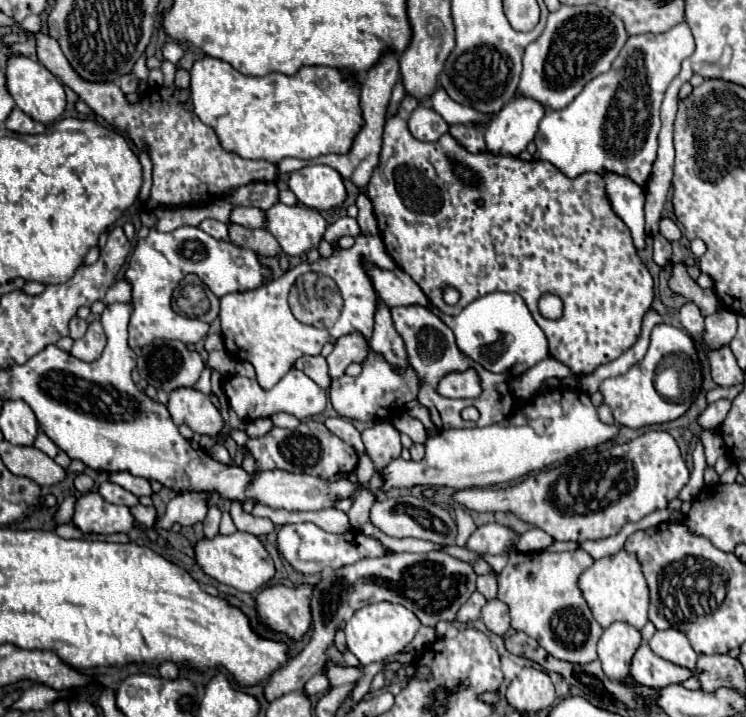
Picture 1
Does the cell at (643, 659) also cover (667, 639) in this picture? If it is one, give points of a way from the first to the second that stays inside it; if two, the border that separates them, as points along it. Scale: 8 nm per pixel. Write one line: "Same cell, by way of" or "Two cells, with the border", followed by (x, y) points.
Two cells, with the border (648, 643), (652, 652), (660, 656), (660, 658), (664, 658), (664, 660), (668, 660), (672, 664), (695, 670)

